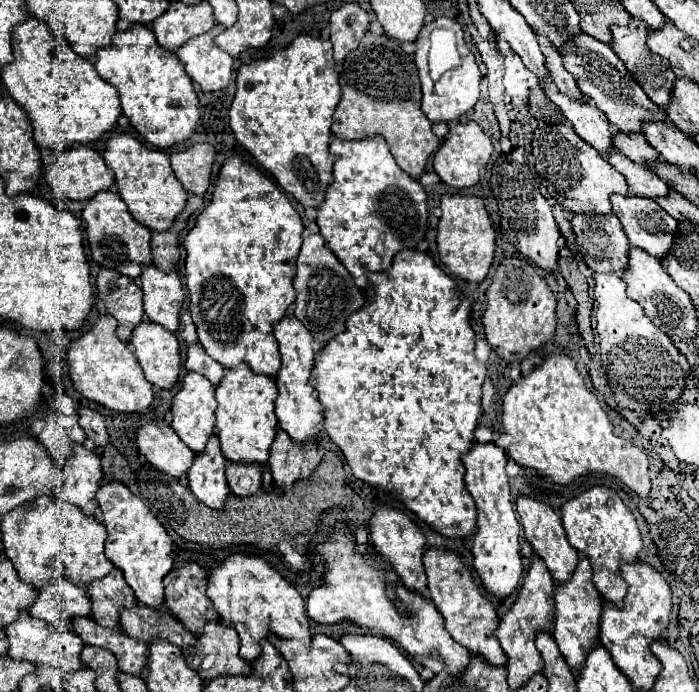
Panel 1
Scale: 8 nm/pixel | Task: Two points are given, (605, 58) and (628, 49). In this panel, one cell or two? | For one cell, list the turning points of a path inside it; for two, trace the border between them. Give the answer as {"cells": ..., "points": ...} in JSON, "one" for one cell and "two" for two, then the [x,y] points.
{"cells":"two","points":[[610,45],[610,48],[620,58],[621,63],[624,63],[626,70],[640,84],[650,100]]}

